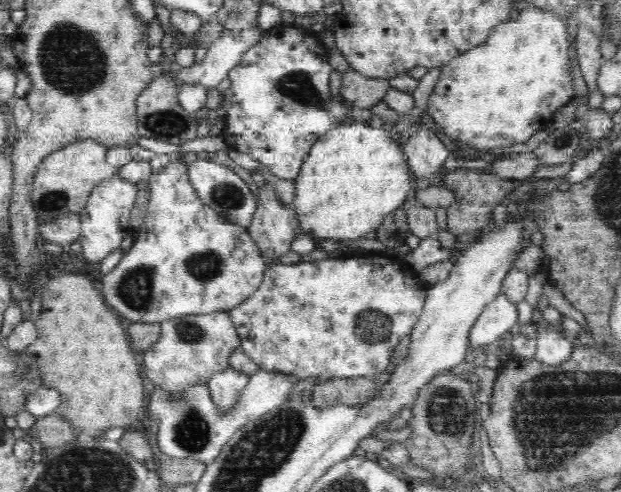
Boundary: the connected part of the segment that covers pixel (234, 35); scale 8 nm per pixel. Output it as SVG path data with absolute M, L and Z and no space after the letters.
M260 27L243 28L242 31L225 29L208 47L205 59L192 70L181 69L177 72L177 82L216 87L239 64L243 54L263 40L263 31Z

